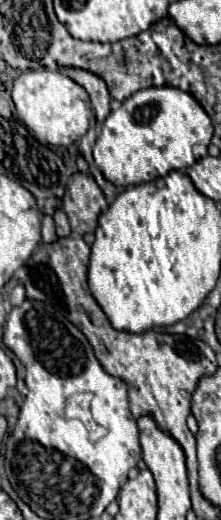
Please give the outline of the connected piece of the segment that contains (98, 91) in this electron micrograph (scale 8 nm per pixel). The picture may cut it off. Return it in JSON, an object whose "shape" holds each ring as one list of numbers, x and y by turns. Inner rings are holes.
{"shape":[[60,68,60,72,68,74,74,82,78,82,78,84,88,92,88,96,90,96,90,100,92,100,92,108,94,108,96,120,98,120,98,122,104,122,106,116,110,114,110,94,108,94,106,84,104,84,98,76,86,72,86,70]]}

